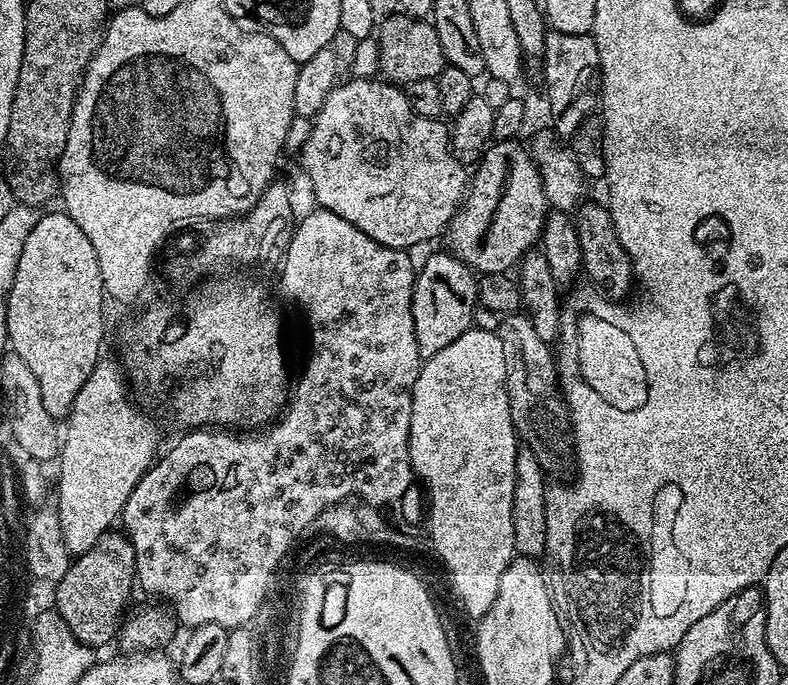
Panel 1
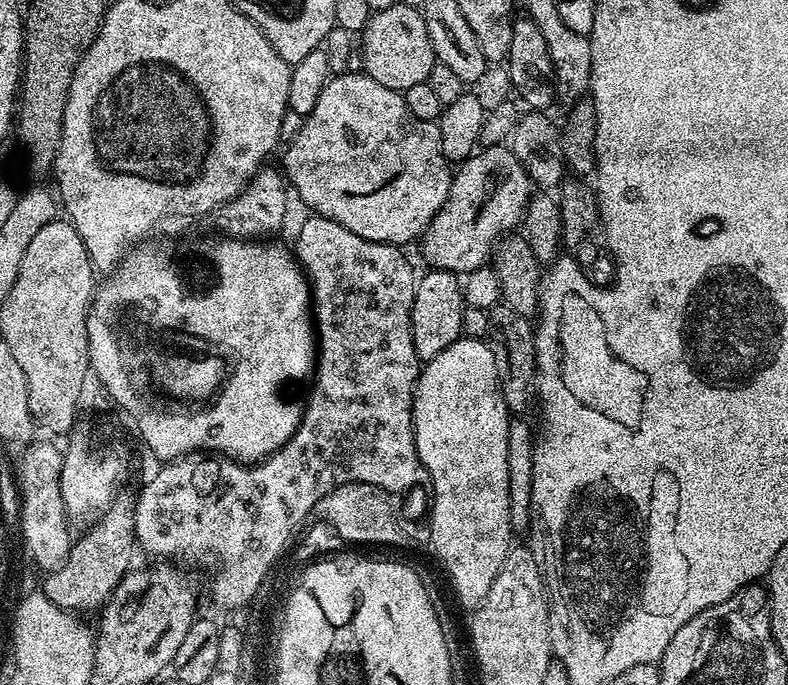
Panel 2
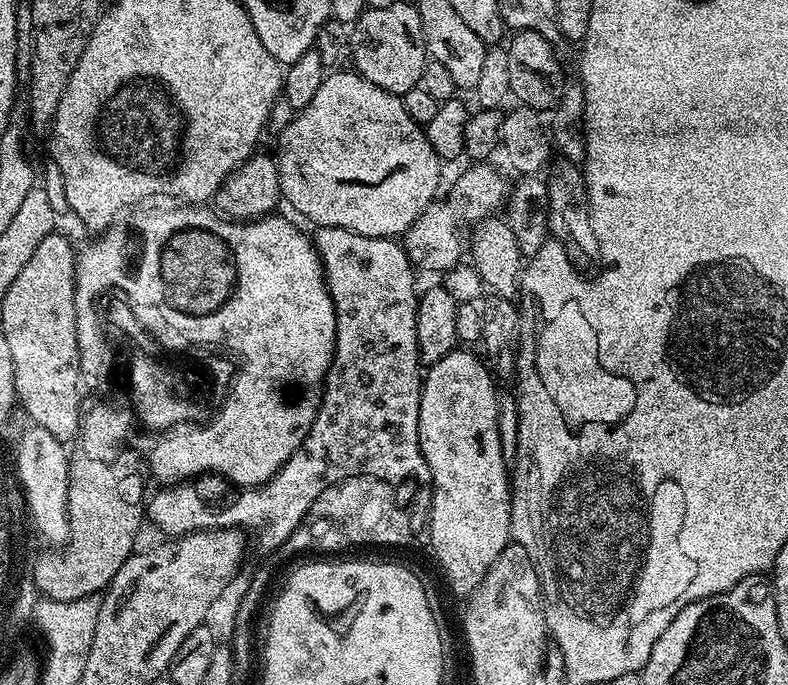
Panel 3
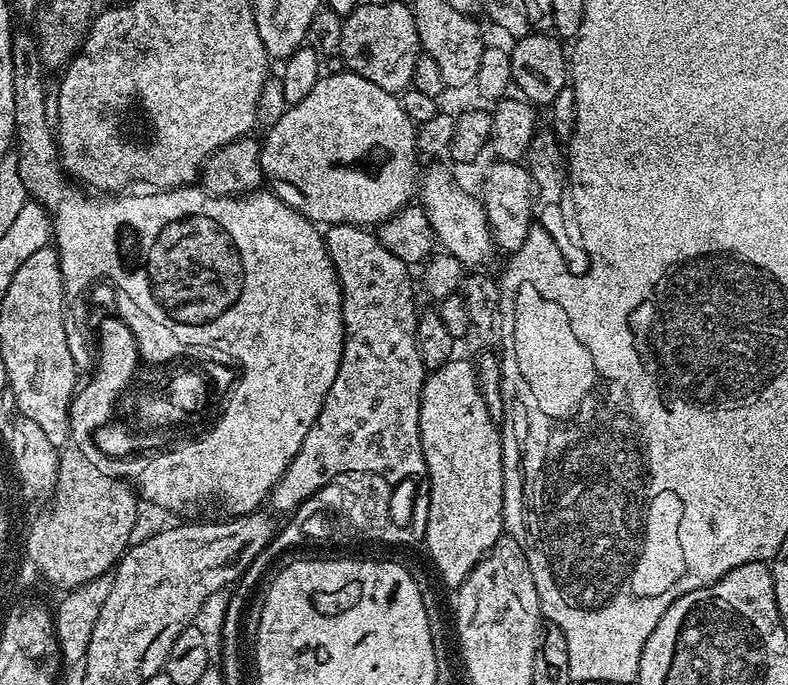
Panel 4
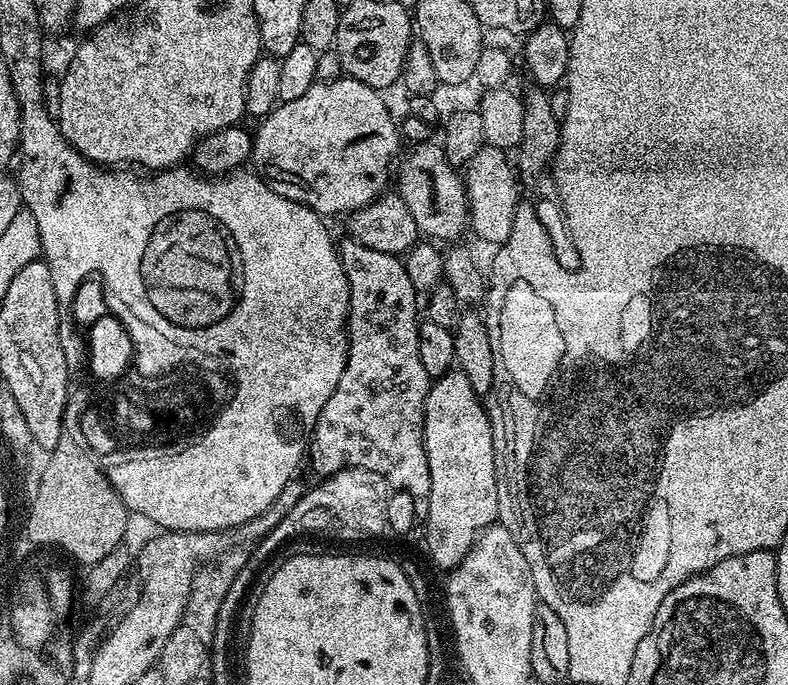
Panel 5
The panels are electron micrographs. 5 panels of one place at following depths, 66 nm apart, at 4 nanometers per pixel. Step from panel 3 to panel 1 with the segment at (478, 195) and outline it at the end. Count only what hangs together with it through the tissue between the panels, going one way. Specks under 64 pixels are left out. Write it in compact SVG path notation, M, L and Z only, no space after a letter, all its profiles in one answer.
M519 139L498 140L489 143L484 149L482 159L475 165L476 173L470 176L470 187L464 197L460 209L452 215L448 223L447 251L460 261L468 265L477 274L490 272L507 273L519 265L520 259L528 252L533 251L541 243L544 230L544 219L548 216L550 205L542 188L540 171L532 160L531 151L520 145Z

